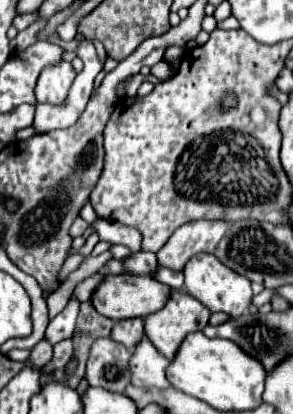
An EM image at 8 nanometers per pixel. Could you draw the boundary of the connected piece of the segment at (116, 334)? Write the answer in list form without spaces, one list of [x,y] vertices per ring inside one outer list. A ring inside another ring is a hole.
[[[129,318],[117,322],[111,330],[111,338],[119,344],[125,344],[127,348],[135,348],[135,344],[143,338],[143,318]]]

